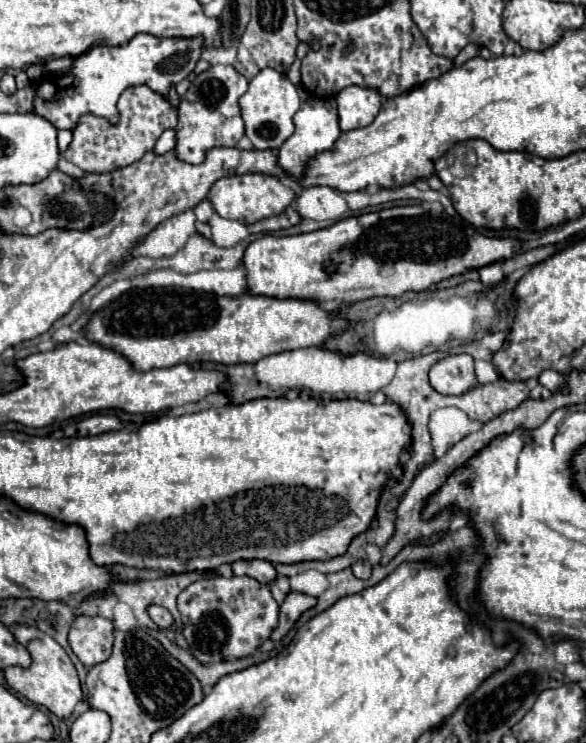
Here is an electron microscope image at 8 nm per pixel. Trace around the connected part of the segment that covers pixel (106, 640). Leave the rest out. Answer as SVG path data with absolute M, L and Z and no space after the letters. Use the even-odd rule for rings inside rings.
M76 617L68 639L76 657L86 667L94 667L112 655L114 625L104 617Z

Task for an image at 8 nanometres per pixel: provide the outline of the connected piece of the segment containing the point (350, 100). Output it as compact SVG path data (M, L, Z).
M350 85L338 93L338 115L340 129L350 131L358 127L366 127L378 115L382 105L382 95L372 87L356 87Z

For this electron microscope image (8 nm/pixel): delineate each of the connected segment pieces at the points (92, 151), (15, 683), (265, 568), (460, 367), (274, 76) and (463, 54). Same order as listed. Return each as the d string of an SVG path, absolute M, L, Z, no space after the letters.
M148 85L128 87L118 99L120 119L116 125L108 123L108 119L100 119L98 115L82 115L80 123L76 123L76 131L72 135L72 143L64 151L64 159L80 167L84 173L106 173L118 167L126 167L138 161L146 151L154 149L156 139L164 129L176 127L178 107L172 107L166 95L152 91Z
M16 625L14 637L18 643L22 643L30 655L32 655L32 665L28 669L22 667L8 667L4 671L8 685L14 689L14 692L20 694L32 703L44 705L48 711L52 711L60 719L68 719L76 707L76 703L82 701L82 689L80 689L80 679L76 673L74 663L66 655L66 651L56 643L50 635L44 635L36 627L28 625Z
M252 559L252 561L236 561L232 563L232 571L234 575L246 575L246 577L254 577L260 583L270 585L272 579L276 579L276 569L272 563L264 563L260 559Z
M450 355L442 361L438 361L430 369L430 383L442 395L462 395L464 391L468 391L468 387L476 387L476 383L478 383L476 371L474 371L474 359L470 355Z
M264 69L250 81L250 89L240 97L242 119L246 123L246 135L256 149L278 149L294 131L292 117L300 109L300 97L296 87L286 75Z
M466 45L466 47L454 57L452 63L454 63L456 67L460 67L462 63L466 63L468 59L472 59L472 57L476 57L476 55L478 55L478 47L476 47L476 45Z

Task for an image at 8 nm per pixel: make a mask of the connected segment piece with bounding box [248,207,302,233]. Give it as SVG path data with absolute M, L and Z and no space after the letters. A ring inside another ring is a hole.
M288 207L288 211L276 215L276 217L270 217L270 219L262 219L254 225L248 225L250 233L260 233L260 231L278 231L278 229L288 229L288 227L294 227L300 223L300 213L294 209L294 207Z

